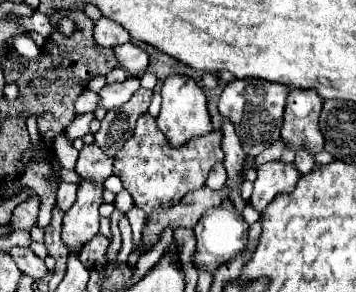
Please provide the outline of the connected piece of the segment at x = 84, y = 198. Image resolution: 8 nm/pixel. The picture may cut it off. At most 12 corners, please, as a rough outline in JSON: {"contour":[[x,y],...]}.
{"contour":[[80,183],[62,221],[70,251],[98,233],[102,183]]}

